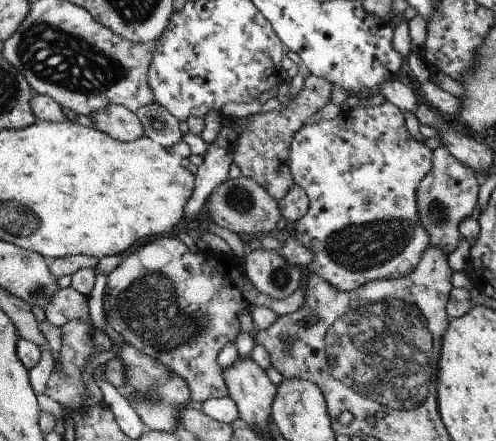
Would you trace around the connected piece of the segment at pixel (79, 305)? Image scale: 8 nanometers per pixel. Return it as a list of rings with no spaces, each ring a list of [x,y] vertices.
[[[65,282],[64,286],[61,285],[61,288],[54,293],[54,297],[47,303],[44,312],[57,326],[62,326],[64,321],[75,318],[91,322],[88,314],[88,299],[89,297]]]

